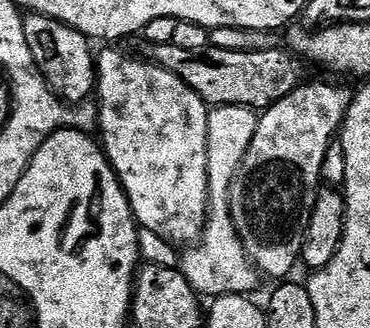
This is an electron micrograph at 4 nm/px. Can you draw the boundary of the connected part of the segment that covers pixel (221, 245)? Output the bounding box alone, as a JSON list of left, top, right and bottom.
[180,105,259,299]

